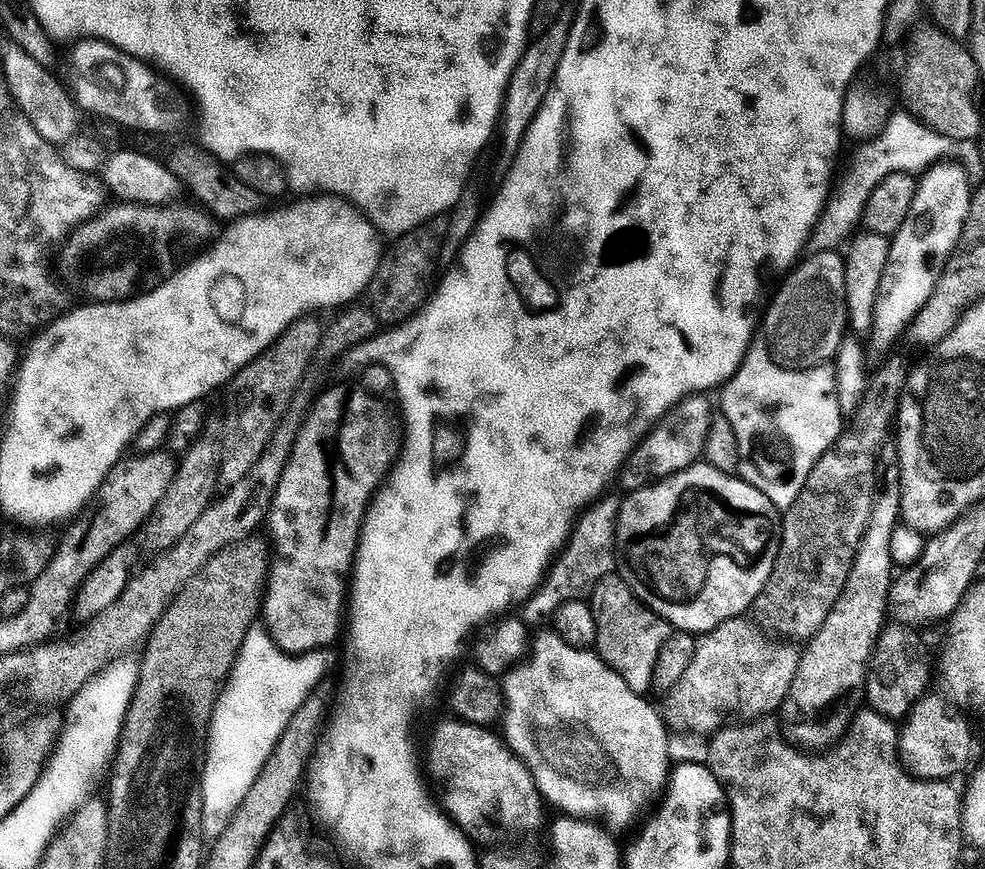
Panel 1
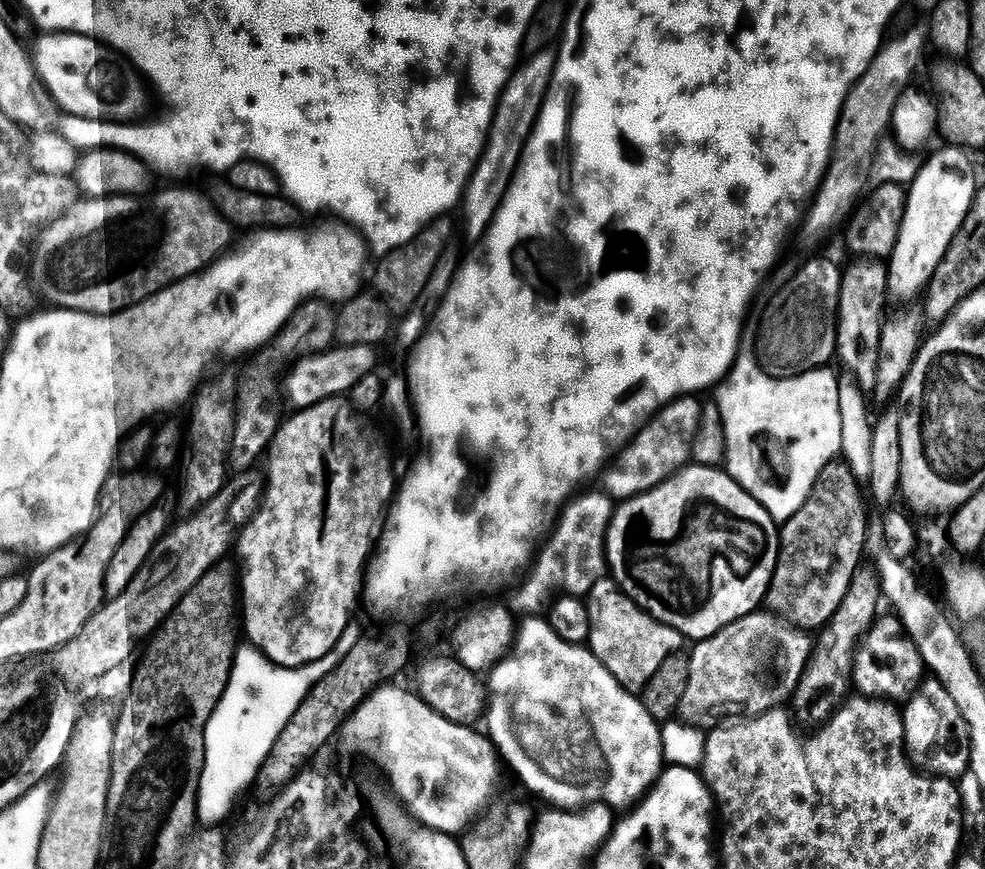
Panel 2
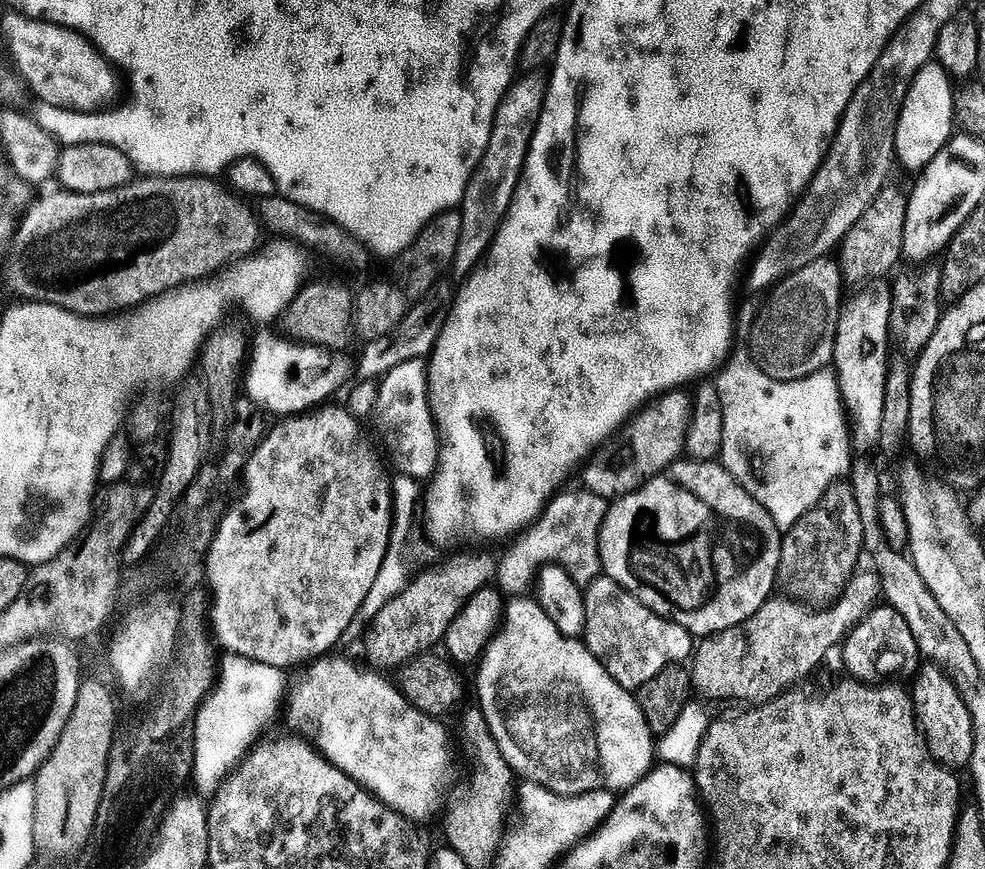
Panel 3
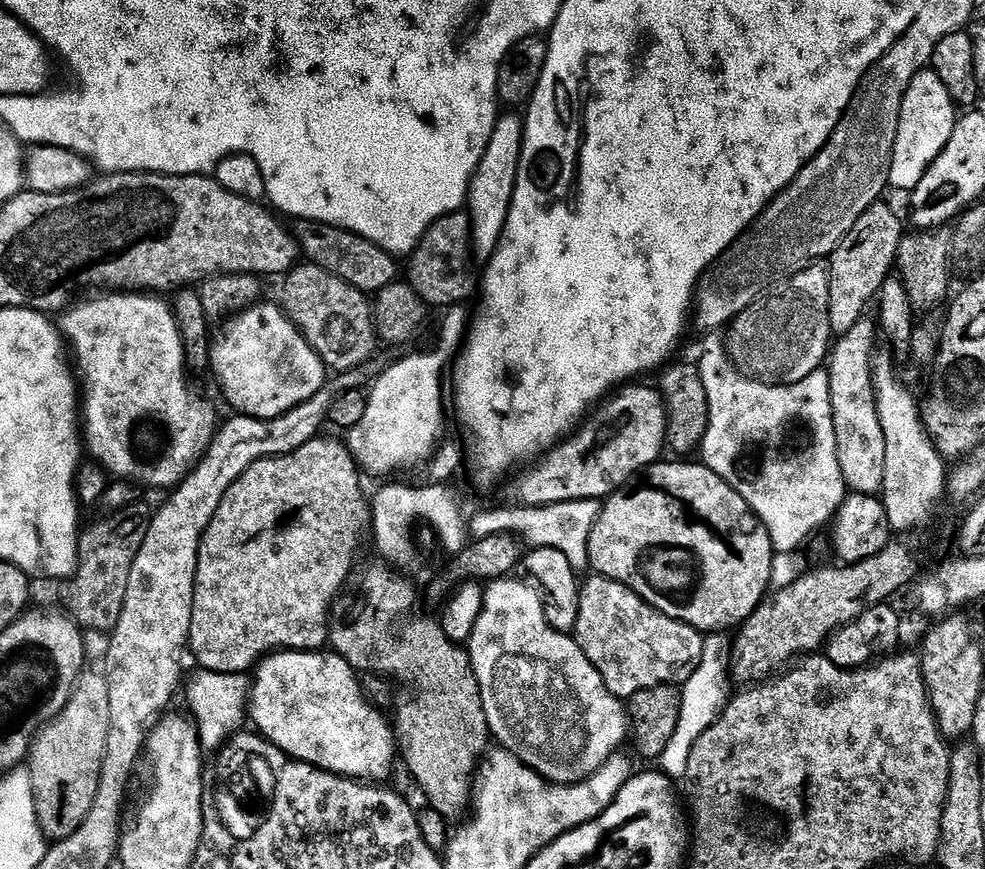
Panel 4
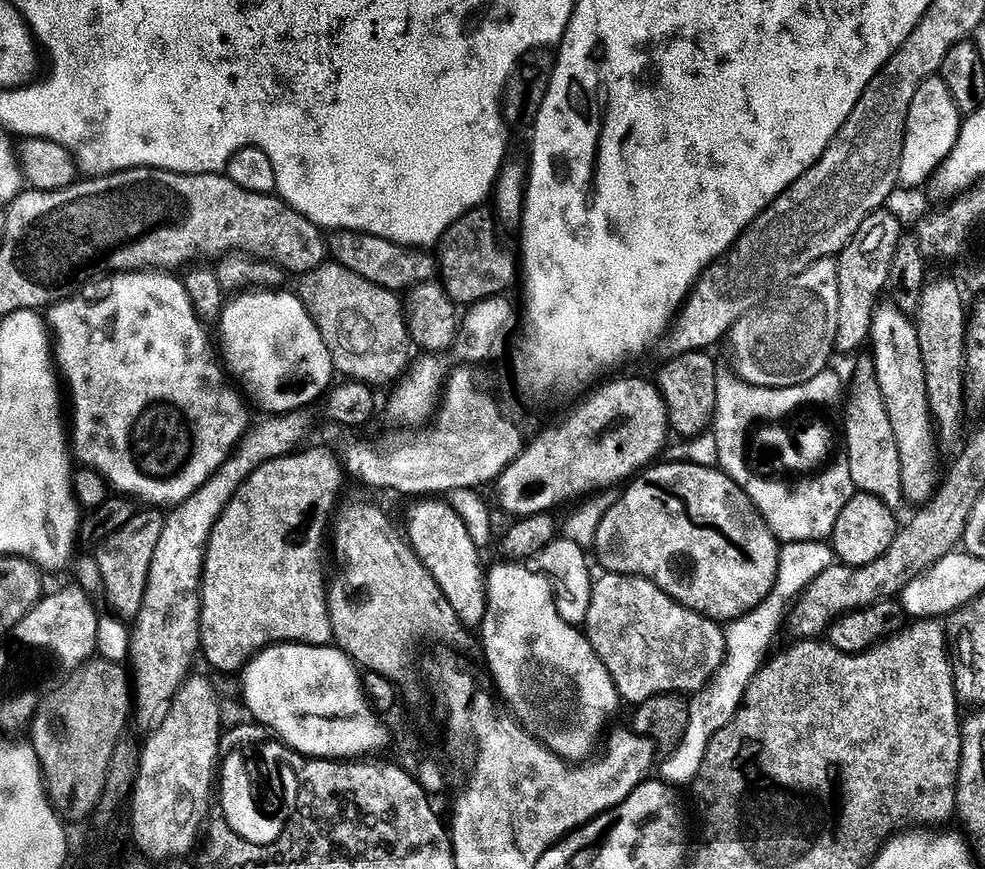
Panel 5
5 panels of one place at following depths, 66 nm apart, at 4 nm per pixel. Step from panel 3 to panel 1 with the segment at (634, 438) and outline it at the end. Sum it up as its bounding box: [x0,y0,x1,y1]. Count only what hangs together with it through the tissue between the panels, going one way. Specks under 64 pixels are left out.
[619,394,714,490]

